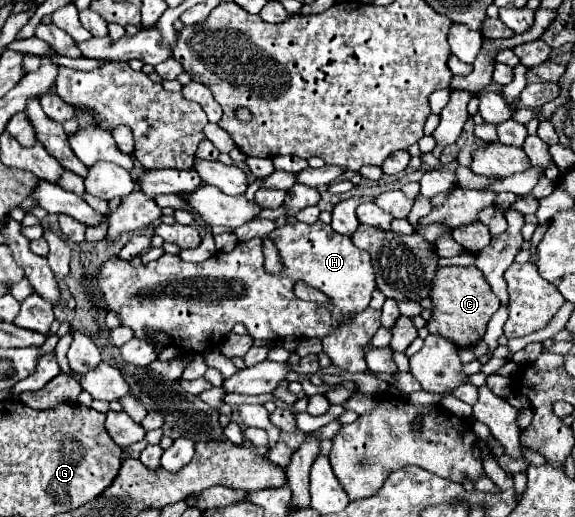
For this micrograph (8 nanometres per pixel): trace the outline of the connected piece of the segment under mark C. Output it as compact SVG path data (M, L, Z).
M441 266L433 280L431 298L435 310L433 318L427 322L429 332L441 334L443 338L459 346L477 344L485 336L487 322L499 310L499 298L493 294L491 286L477 266Z

